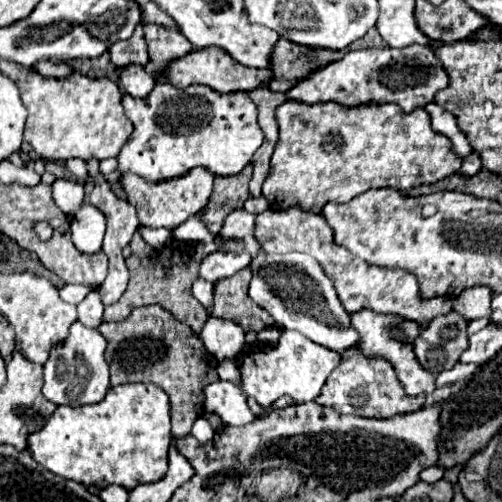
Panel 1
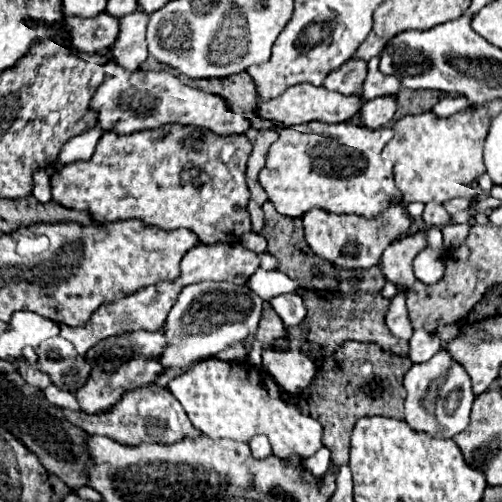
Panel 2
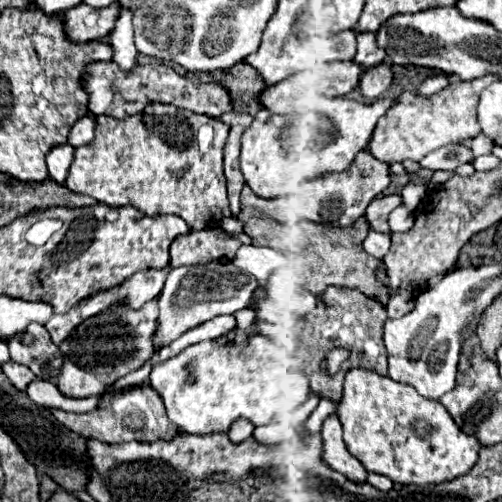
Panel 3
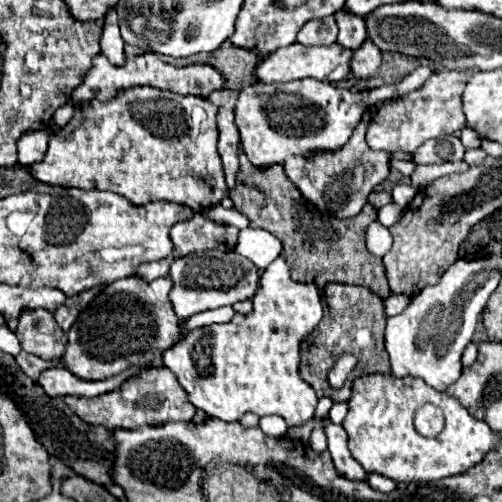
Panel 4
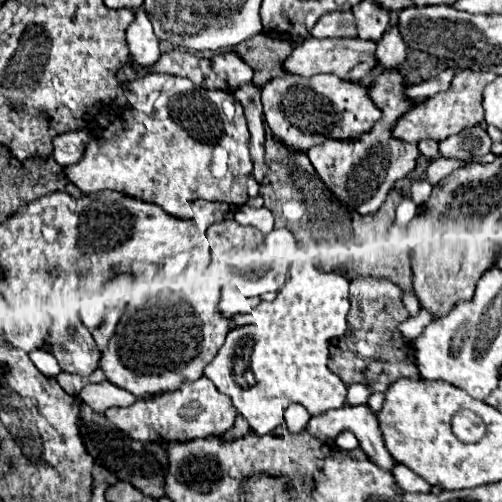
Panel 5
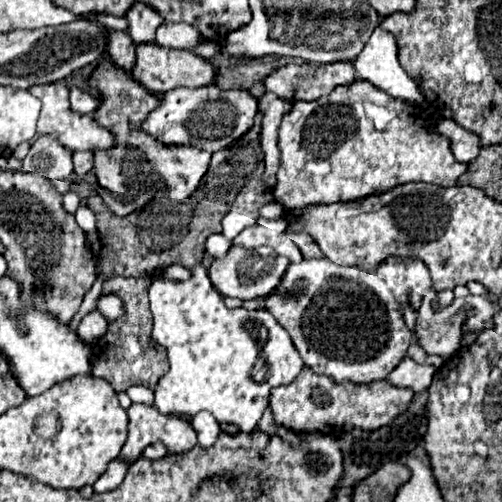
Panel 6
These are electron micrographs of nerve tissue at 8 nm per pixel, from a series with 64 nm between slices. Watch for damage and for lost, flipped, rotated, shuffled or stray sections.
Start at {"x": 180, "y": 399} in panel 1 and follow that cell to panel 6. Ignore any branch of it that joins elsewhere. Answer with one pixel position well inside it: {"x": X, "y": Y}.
{"x": 126, "y": 356}

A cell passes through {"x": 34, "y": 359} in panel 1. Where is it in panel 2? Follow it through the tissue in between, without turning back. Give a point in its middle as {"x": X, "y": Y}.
{"x": 482, "y": 359}

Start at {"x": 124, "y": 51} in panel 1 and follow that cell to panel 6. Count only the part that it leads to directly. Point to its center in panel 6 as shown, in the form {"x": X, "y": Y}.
{"x": 142, "y": 22}

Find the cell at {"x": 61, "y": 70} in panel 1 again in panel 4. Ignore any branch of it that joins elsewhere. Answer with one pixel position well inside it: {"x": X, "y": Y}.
{"x": 275, "y": 120}

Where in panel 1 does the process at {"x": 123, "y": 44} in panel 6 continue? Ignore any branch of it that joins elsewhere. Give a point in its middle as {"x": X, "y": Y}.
{"x": 135, "y": 82}

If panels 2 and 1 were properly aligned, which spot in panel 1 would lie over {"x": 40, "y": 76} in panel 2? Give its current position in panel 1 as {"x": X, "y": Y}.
{"x": 495, "y": 52}

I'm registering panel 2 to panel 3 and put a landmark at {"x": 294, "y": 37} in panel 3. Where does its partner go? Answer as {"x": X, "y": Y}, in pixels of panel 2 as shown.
{"x": 299, "y": 49}

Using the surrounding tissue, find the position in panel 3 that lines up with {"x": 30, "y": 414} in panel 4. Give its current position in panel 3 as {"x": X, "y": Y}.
{"x": 21, "y": 426}

